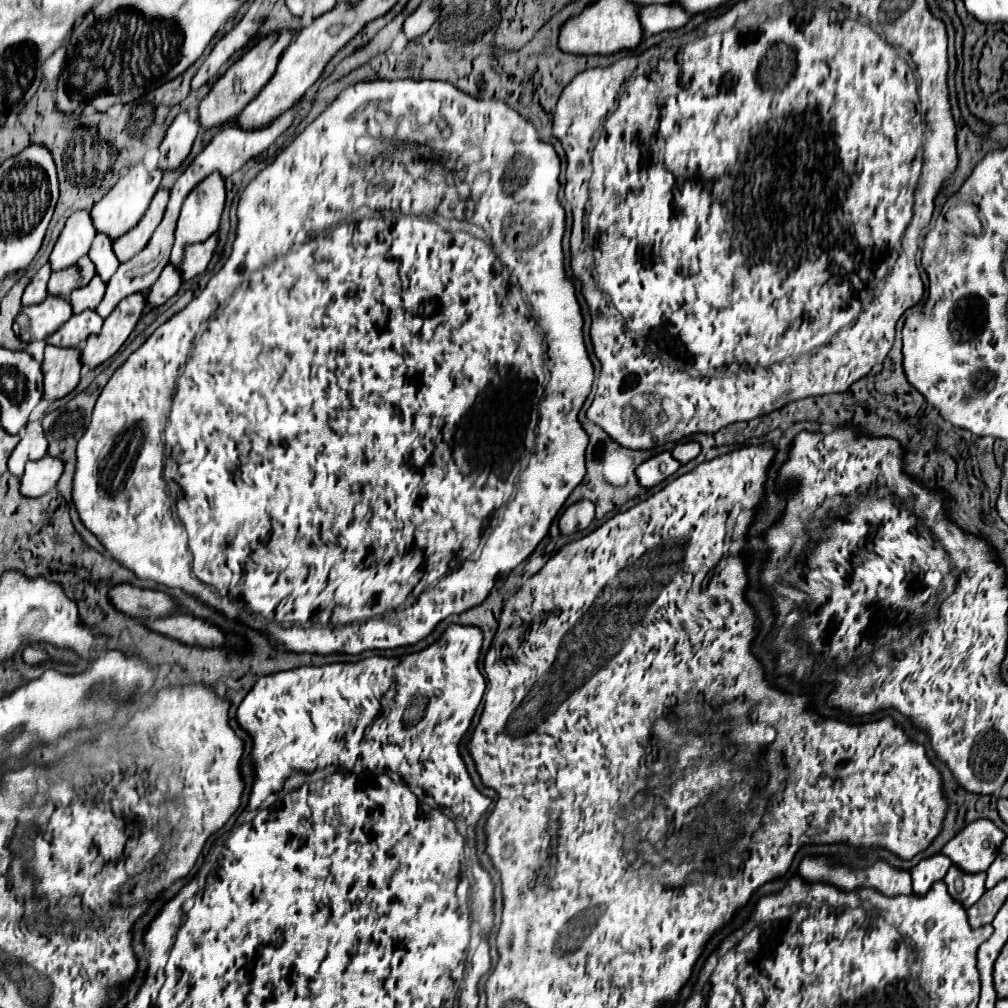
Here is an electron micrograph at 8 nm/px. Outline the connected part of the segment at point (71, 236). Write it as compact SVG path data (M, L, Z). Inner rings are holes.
M76 211L68 217L52 253L50 253L50 267L52 271L62 271L72 267L80 257L88 255L88 247L96 237L88 211Z

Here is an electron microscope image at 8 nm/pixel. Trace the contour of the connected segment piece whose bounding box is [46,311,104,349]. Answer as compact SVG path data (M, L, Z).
M82 311L80 315L72 315L68 323L64 323L56 333L52 333L46 343L54 347L84 347L86 337L100 331L104 319L96 315L96 311Z

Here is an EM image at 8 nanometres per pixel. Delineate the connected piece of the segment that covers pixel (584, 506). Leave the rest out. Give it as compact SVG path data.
M578 501L570 505L558 519L558 527L562 535L572 535L576 531L584 531L594 519L594 503L592 501Z

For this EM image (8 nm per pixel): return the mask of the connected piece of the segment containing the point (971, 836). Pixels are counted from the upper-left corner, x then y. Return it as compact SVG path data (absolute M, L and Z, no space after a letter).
M976 821L964 827L964 831L942 849L942 853L948 855L960 871L980 873L994 863L1004 839L1006 835L994 823Z

